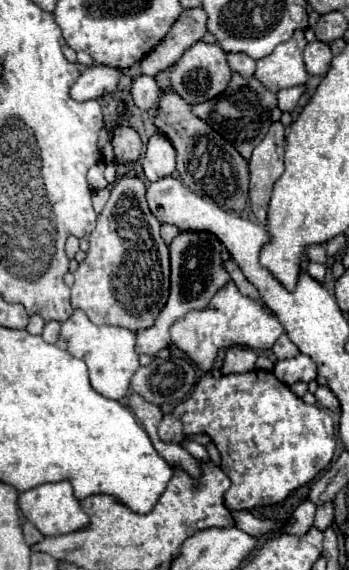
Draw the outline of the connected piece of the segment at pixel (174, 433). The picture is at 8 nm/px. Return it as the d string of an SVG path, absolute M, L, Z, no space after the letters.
M166 414L158 426L158 436L166 444L180 444L184 440L180 420L176 420L172 414Z

